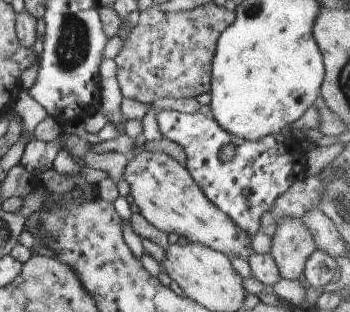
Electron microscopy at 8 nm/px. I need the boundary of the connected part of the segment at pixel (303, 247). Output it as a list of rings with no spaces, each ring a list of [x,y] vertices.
[[[278,217],[276,229],[270,237],[270,255],[280,278],[298,279],[303,273],[307,257],[315,250],[313,237],[301,217]]]

